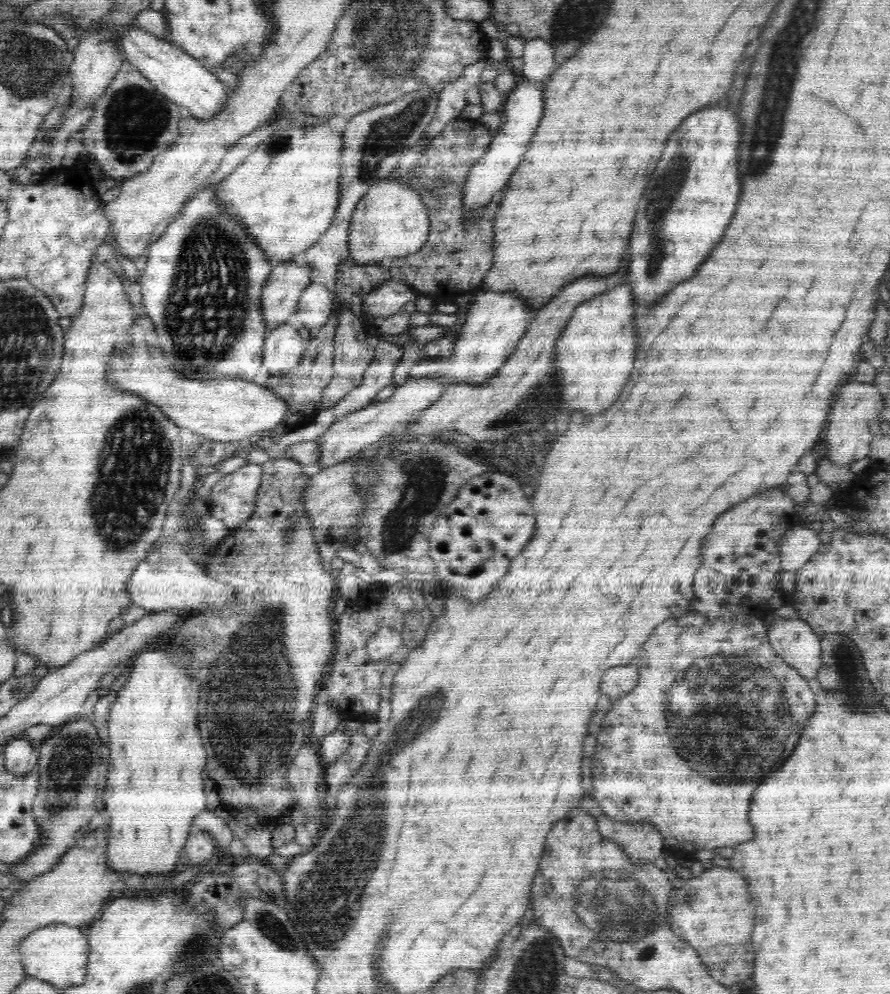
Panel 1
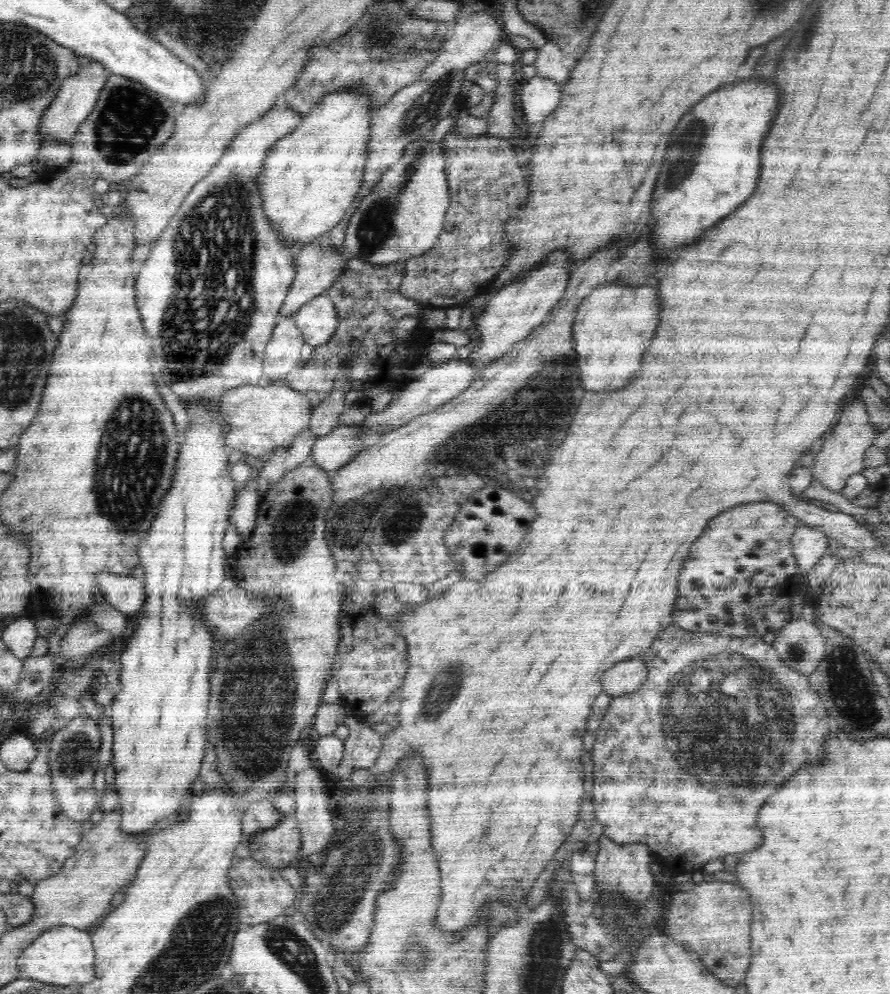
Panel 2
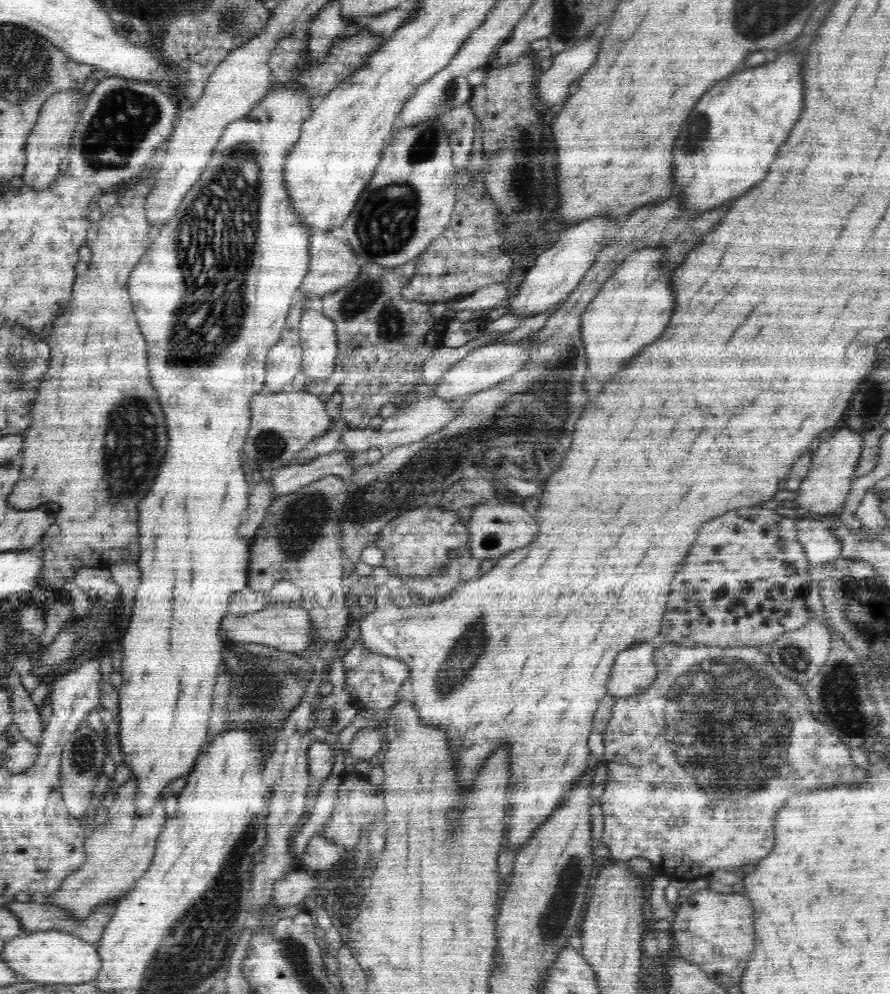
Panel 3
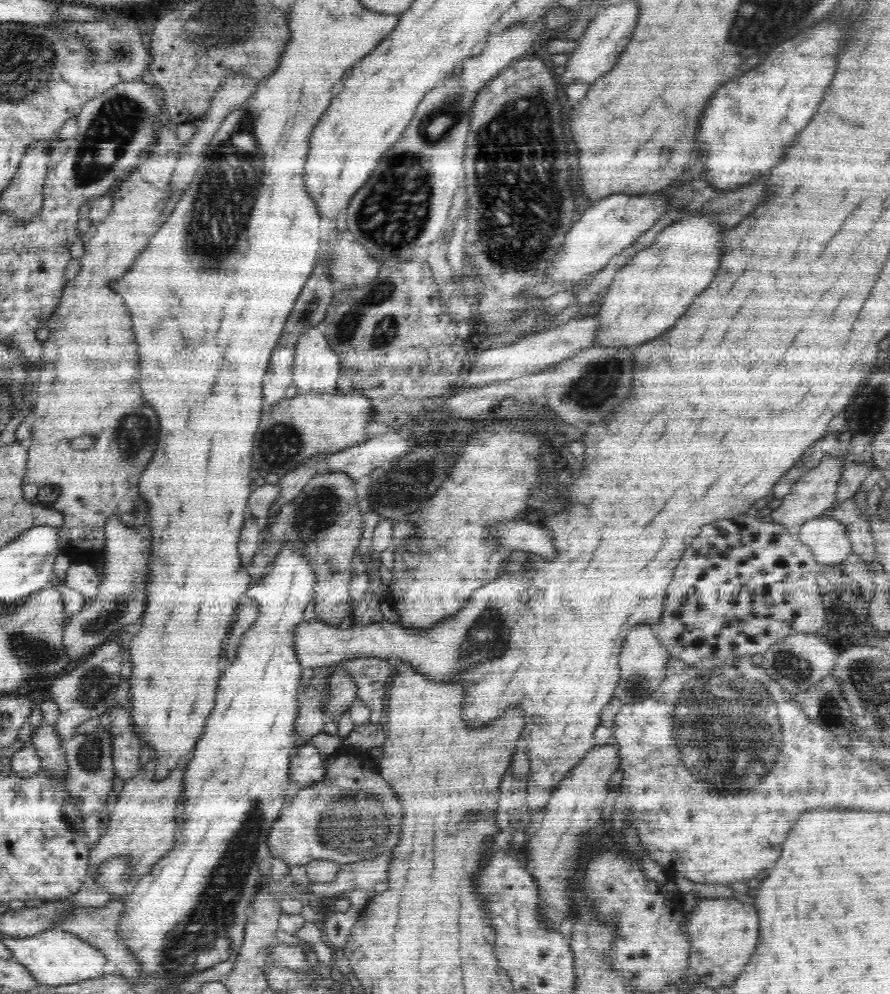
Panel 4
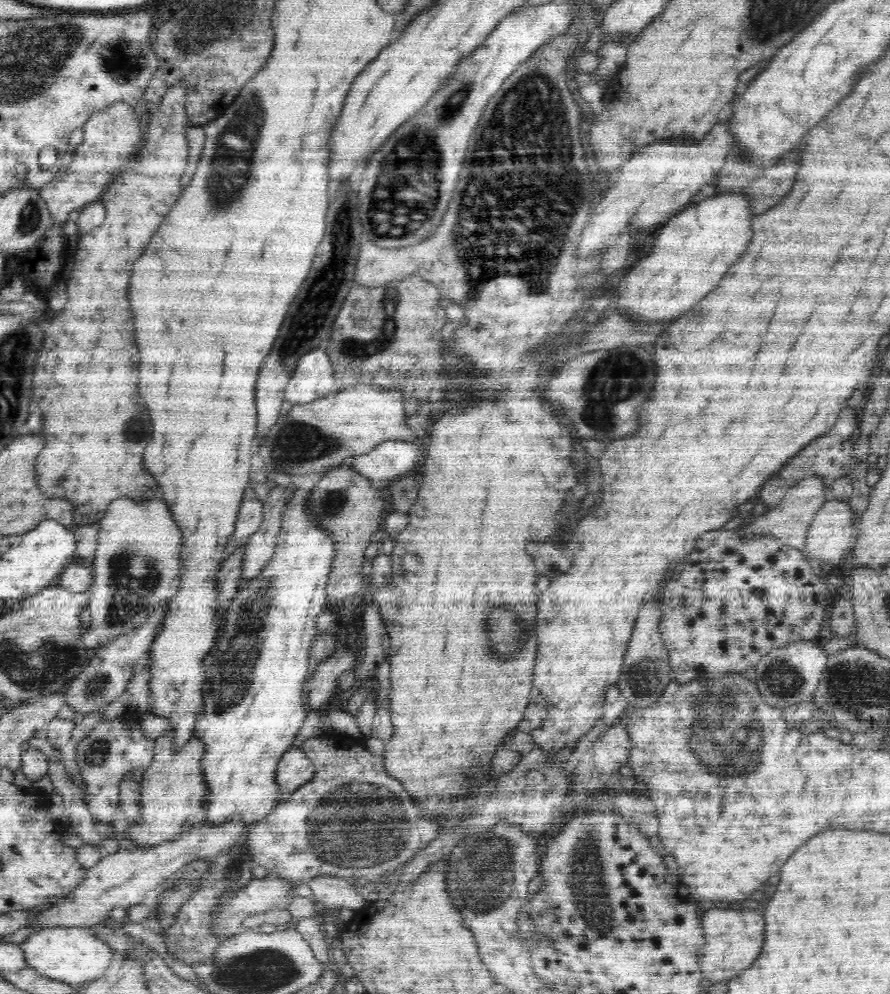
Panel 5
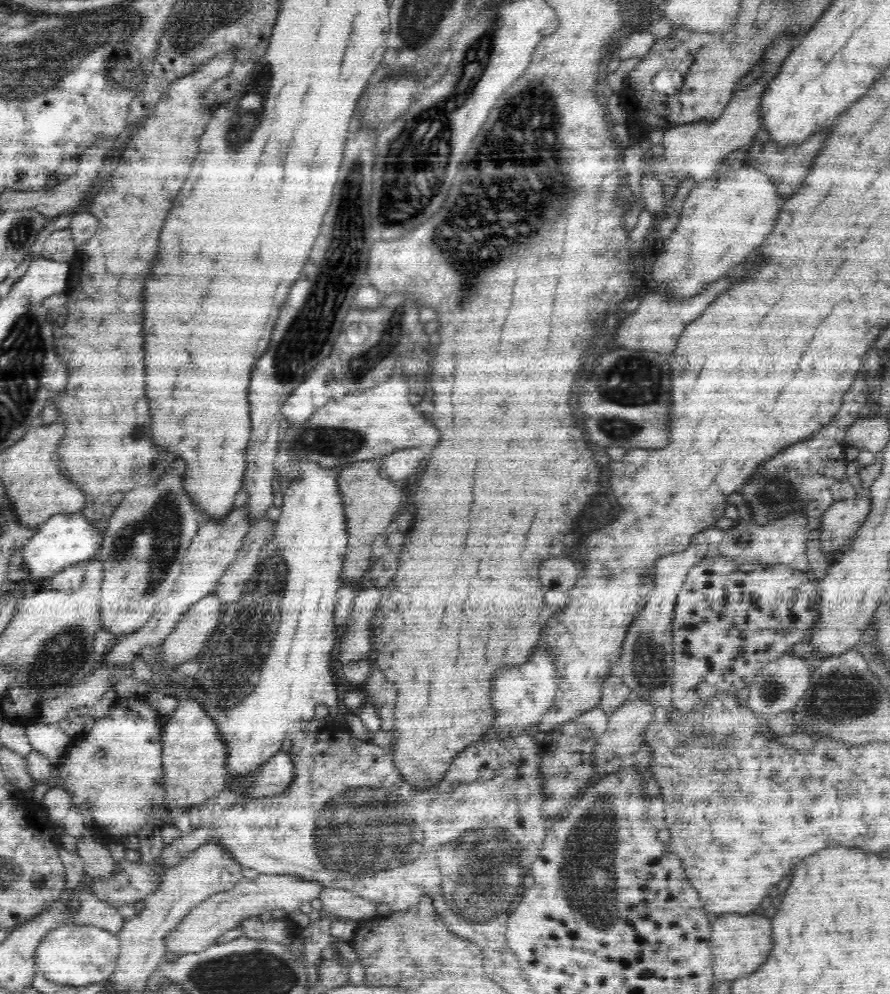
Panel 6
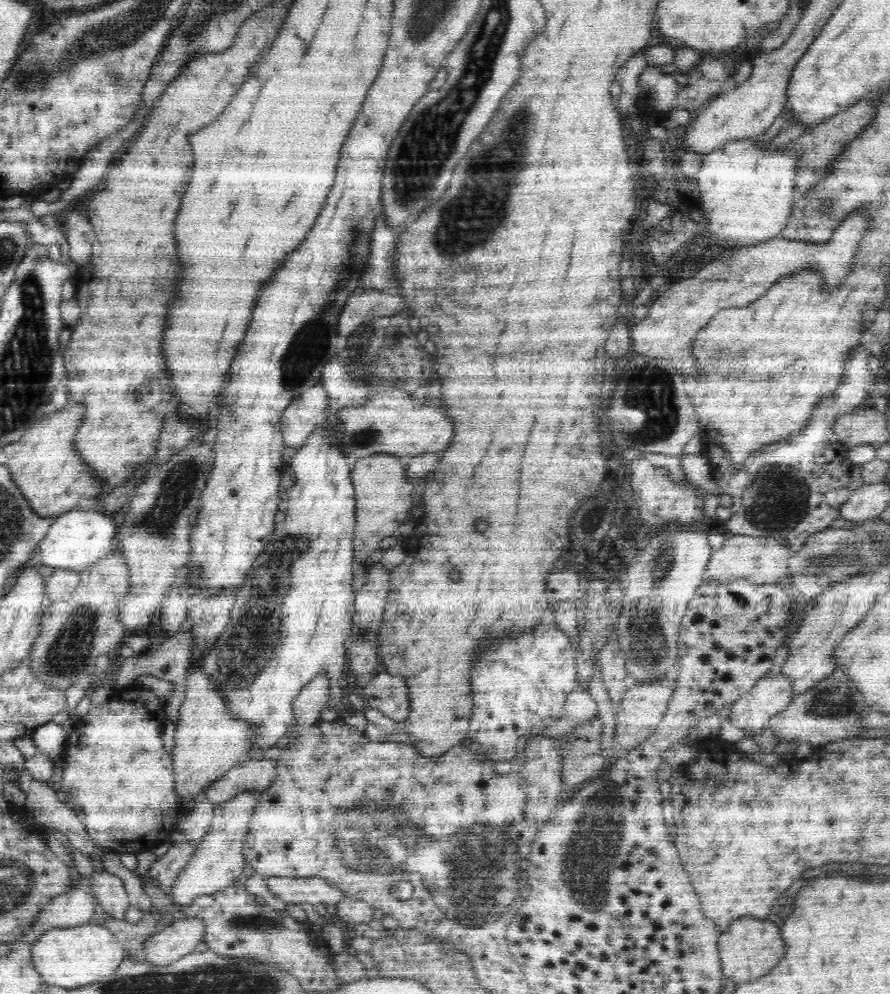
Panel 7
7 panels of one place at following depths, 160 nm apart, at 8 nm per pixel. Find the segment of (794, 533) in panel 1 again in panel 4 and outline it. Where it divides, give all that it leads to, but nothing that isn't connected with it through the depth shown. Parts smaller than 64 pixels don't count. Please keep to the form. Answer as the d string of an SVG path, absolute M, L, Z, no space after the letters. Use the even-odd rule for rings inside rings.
M822 515L804 522L797 528L799 539L812 551L814 560L822 565L841 563L848 554L851 553L851 547L845 538L846 528L835 518Z

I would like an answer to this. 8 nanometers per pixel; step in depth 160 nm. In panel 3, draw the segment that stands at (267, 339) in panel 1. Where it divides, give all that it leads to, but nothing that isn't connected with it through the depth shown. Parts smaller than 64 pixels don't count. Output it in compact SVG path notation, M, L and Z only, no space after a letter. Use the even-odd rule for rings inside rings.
M297 299L288 312L284 330L280 334L280 340L268 350L266 356L266 376L263 384L263 392L282 392L286 384L290 384L298 368L302 364L302 349L300 344L300 318L308 309L310 302Z

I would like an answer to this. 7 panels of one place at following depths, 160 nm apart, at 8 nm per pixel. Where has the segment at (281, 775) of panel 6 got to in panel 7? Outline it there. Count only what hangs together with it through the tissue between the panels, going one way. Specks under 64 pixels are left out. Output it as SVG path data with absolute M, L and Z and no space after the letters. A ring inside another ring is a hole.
M246 760L203 788L202 799L220 806L244 791L266 790L276 778L276 763L272 760Z

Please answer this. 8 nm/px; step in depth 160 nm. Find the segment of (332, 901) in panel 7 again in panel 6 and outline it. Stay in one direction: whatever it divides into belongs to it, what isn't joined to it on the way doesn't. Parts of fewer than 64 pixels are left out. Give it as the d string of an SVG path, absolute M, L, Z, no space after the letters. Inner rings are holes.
M259 874L249 881L243 878L230 890L213 894L208 900L195 906L184 920L164 937L166 954L183 955L206 950L219 936L237 927L244 919L281 909L288 914L299 909L303 902L316 900L320 892L322 885L319 882L299 879L292 875Z

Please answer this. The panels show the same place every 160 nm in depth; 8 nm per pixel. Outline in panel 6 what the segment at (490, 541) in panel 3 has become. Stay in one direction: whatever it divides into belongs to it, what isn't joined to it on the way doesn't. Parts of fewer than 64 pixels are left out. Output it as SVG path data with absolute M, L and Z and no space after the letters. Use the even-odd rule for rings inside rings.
M550 558L542 562L540 568L540 578L542 578L542 586L550 588L550 590L558 590L558 592L566 592L576 584L578 578L578 568L572 560L564 558Z

